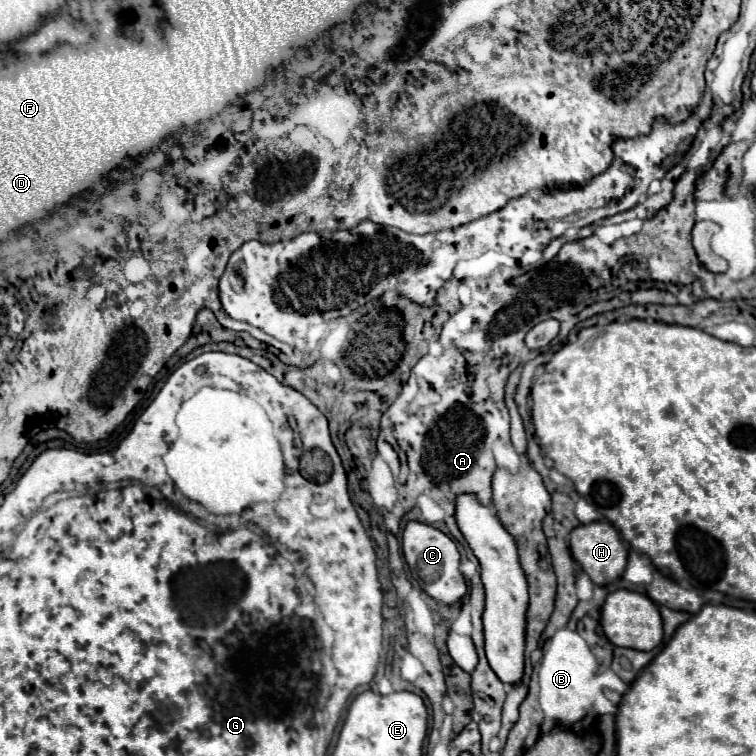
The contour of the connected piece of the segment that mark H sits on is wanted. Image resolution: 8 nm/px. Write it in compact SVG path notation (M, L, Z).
M590 522L590 524L580 524L570 532L570 552L574 560L582 566L582 570L590 576L590 580L598 586L606 586L618 576L622 576L626 568L626 558L628 558L628 546L620 538L618 530L606 522Z

